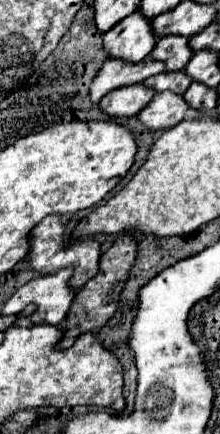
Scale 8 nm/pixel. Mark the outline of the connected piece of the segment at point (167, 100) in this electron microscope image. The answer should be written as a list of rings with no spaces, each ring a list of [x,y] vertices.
[[[166,91],[166,93],[156,93],[152,103],[148,103],[138,113],[138,117],[150,129],[168,129],[184,119],[188,107],[190,105],[184,101],[184,95]]]

